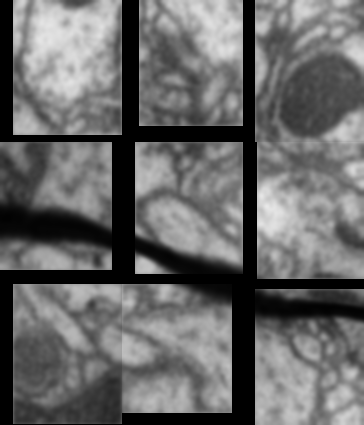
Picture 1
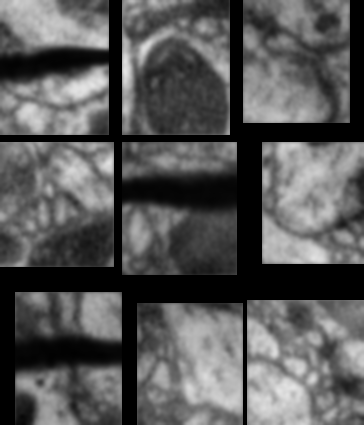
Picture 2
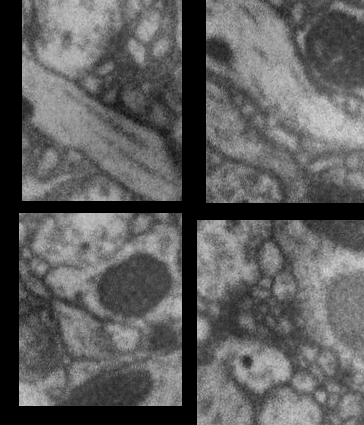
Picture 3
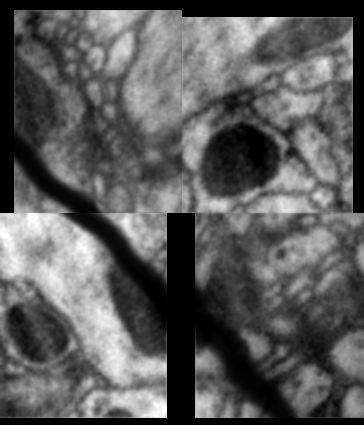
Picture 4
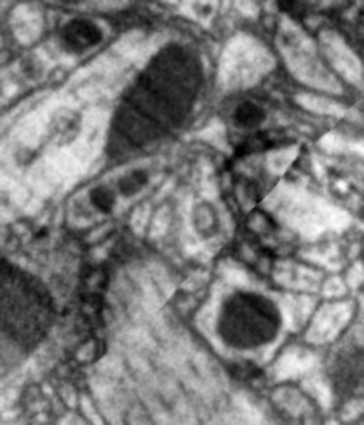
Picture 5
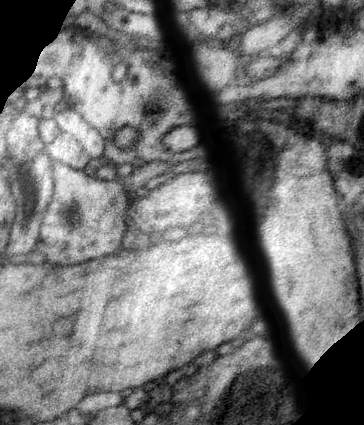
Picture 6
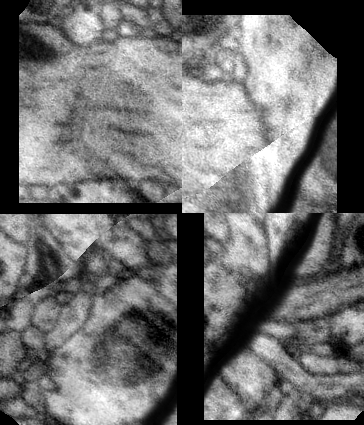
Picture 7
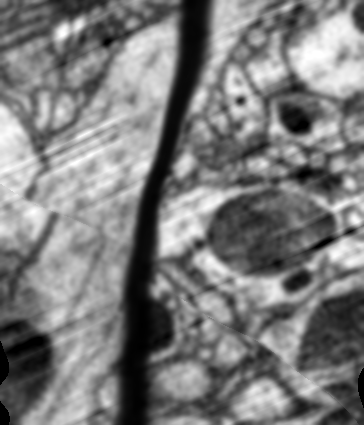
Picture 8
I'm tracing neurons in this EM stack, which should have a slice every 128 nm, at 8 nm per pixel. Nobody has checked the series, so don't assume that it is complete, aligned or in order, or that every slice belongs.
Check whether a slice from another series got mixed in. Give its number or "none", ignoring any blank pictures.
none

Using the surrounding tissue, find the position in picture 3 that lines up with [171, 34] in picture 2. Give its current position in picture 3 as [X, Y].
[330, 15]

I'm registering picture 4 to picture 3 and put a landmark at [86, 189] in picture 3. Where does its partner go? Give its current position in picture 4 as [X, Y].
[285, 252]

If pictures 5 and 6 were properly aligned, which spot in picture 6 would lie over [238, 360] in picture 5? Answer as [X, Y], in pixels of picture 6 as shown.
[56, 256]

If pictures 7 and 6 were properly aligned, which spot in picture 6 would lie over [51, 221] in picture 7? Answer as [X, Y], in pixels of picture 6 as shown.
[43, 230]

